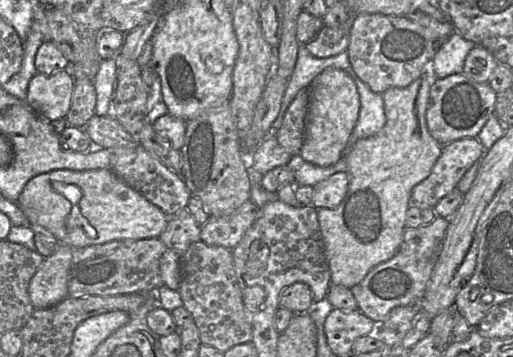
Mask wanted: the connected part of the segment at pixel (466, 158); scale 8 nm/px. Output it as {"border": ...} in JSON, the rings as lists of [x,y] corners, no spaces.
{"border":[[[462,138],[443,145],[441,156],[435,163],[430,175],[416,185],[410,196],[410,206],[419,208],[434,208],[445,196],[457,189],[457,185],[464,174],[481,160],[486,149],[477,138]]]}

